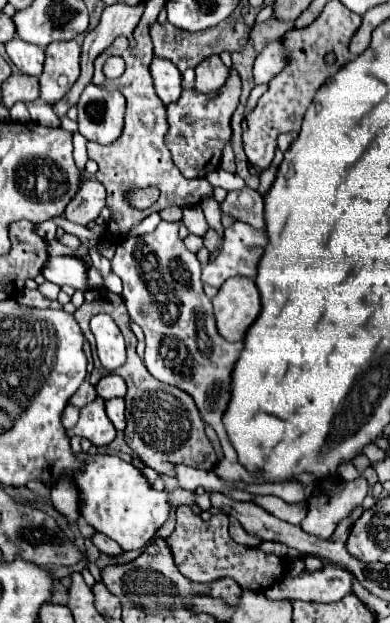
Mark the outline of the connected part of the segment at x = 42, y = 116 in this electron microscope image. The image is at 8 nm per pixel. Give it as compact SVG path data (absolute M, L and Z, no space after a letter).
M43 101L29 103L29 111L31 111L31 119L35 123L45 125L45 127L59 127L59 117L53 115L53 111Z

